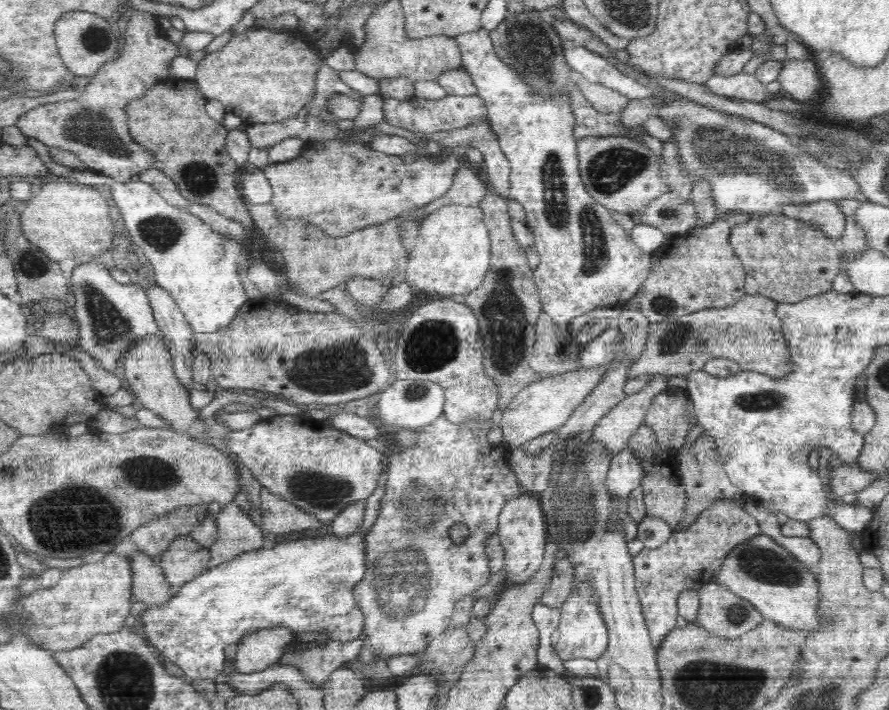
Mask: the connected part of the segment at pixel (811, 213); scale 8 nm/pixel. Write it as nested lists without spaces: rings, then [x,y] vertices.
[[[820,200],[810,204],[788,204],[788,206],[782,208],[782,215],[818,229],[832,242],[839,244],[846,229],[847,218],[836,201]]]

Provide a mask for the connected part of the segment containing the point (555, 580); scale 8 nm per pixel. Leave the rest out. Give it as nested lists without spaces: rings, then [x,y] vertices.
[[[566,559],[558,560],[549,588],[543,593],[541,603],[546,607],[560,608],[569,599],[575,582],[574,566]]]

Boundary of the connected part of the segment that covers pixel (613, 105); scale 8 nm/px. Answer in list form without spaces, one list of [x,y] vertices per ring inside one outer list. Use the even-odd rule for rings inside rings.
[[[573,73],[573,80],[588,100],[588,103],[600,113],[620,113],[627,108],[629,100],[618,92],[613,92],[600,84],[592,84],[585,80],[580,73]]]

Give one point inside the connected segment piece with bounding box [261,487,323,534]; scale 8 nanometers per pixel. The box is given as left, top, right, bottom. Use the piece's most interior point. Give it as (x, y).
(279, 516)

